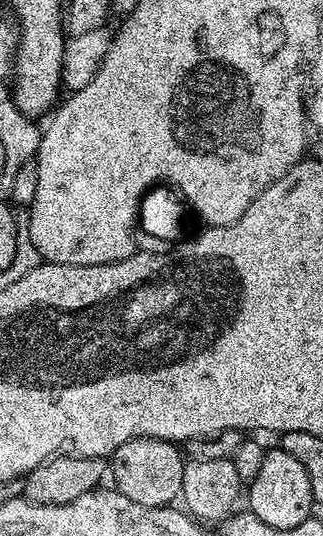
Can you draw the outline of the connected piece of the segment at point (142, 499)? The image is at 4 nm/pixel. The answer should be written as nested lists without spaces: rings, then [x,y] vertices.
[[[140,437],[132,441],[124,441],[115,449],[112,456],[113,486],[120,494],[139,502],[144,507],[164,507],[173,504],[182,493],[182,478],[184,477],[184,455],[177,446],[168,446],[165,439]]]

